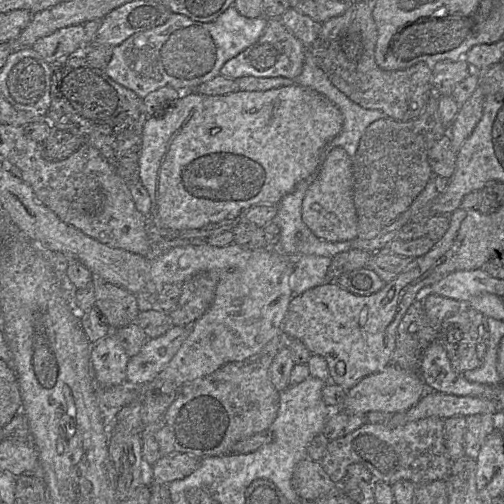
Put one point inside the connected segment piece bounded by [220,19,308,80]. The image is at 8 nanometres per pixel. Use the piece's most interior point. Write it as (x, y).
(277, 53)

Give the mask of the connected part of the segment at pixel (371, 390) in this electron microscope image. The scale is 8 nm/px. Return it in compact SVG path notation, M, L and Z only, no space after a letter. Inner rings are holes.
M391 364L383 372L363 378L348 390L341 407L333 411L364 416L371 412L396 414L415 406L427 391L427 386L419 373L409 372Z

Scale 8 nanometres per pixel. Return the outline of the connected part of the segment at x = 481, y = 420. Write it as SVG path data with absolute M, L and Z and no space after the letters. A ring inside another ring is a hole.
M493 414L466 417L465 455L476 460L487 436L499 428L499 418Z

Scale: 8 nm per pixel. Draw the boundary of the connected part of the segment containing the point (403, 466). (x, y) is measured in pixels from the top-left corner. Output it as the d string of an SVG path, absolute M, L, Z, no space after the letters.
M436 417L398 427L366 423L344 437L329 441L320 463L336 484L344 481L350 465L360 463L370 471L374 481L393 485L407 480L417 486L436 480L446 481L453 464L444 443L444 420Z

